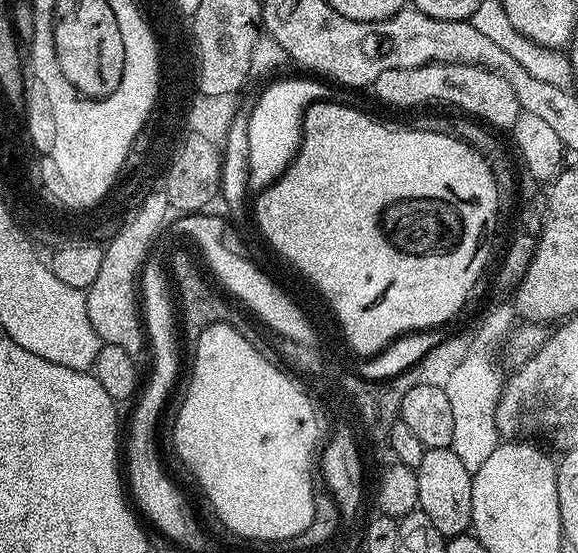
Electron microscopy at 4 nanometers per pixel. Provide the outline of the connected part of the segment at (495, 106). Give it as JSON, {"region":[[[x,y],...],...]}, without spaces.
{"region":[[[431,62],[428,66],[417,66],[407,70],[389,70],[375,80],[372,90],[373,93],[378,93],[380,101],[387,102],[390,106],[418,106],[421,102],[451,102],[452,105],[462,109],[459,111],[491,127],[512,128],[520,113],[516,92],[503,74],[493,68],[466,66],[462,62]]]}

